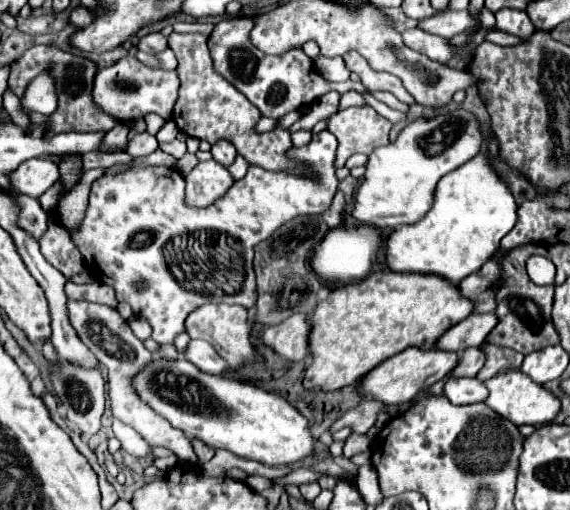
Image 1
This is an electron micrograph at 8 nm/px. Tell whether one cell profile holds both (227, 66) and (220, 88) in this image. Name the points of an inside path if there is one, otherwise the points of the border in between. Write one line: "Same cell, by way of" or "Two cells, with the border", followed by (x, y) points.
Two cells, with the border (208, 37), (212, 68), (229, 81), (238, 92), (243, 93), (257, 107), (258, 112), (262, 113), (262, 116)

